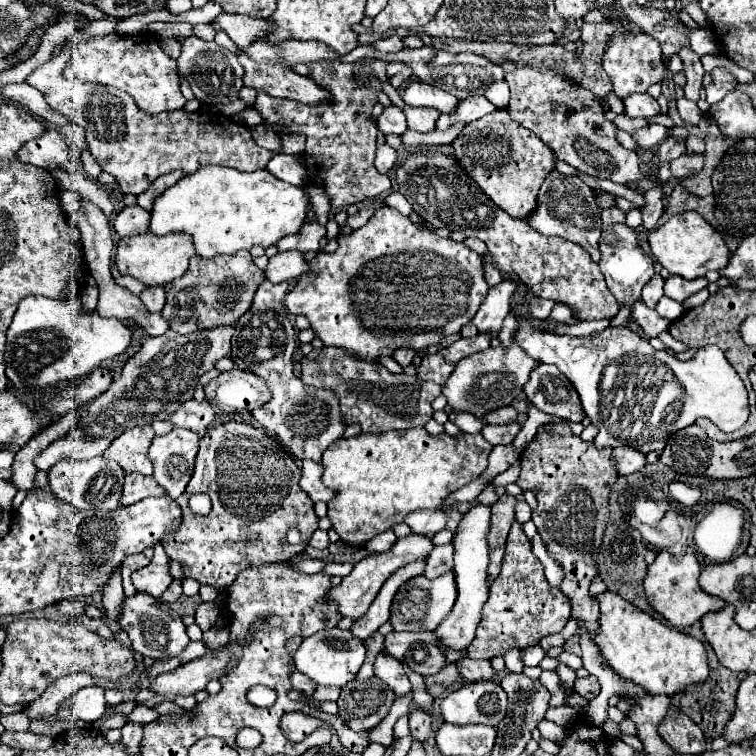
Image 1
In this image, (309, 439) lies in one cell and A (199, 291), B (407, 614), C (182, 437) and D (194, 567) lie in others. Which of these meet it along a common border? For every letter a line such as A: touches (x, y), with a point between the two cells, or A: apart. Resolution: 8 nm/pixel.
A: touches (251, 303)
B: apart
C: apart
D: touches (278, 441)

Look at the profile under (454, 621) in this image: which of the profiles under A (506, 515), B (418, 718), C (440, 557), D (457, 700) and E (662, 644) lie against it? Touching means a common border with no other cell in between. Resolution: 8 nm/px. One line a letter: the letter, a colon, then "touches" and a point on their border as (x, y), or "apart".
A: touches (488, 548)
B: apart
C: touches (453, 555)
D: apart
E: apart

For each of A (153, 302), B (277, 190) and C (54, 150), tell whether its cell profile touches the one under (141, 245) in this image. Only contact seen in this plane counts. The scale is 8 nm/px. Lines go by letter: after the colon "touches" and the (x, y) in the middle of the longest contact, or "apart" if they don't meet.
A: touches (153, 285)
B: touches (176, 232)
C: apart

